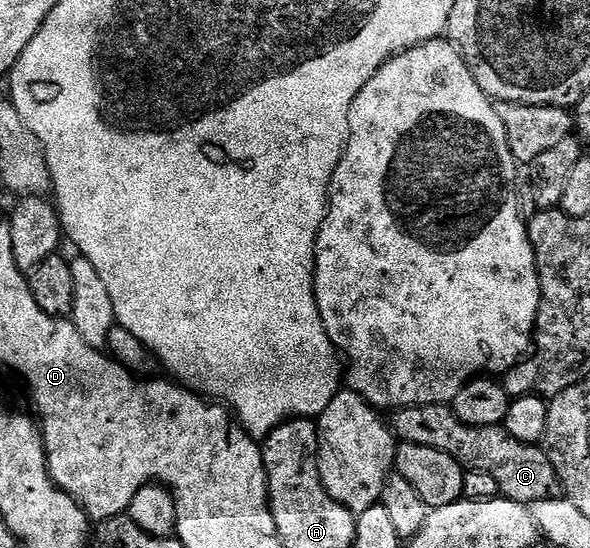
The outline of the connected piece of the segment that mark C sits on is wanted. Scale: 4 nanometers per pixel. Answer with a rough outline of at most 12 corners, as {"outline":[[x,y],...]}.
{"outline":[[408,405],[395,437],[492,475],[527,506],[559,496],[546,450],[450,405]]}

